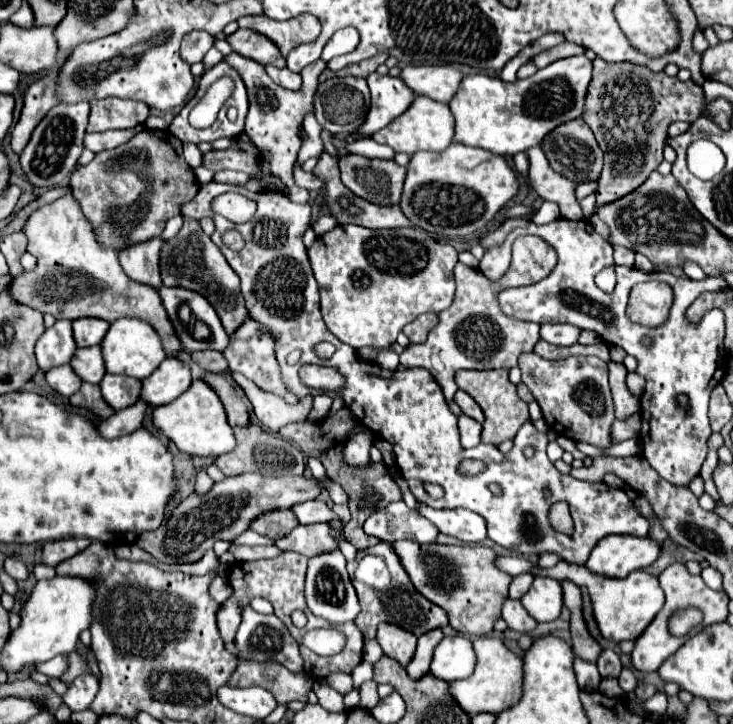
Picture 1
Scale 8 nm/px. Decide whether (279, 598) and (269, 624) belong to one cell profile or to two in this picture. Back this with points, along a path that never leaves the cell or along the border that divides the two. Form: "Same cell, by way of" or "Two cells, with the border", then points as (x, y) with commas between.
Two cells, with the border (274, 614), (279, 619), (281, 619), (281, 621), (287, 626), (289, 633), (291, 633), (291, 635), (298, 642), (300, 642)

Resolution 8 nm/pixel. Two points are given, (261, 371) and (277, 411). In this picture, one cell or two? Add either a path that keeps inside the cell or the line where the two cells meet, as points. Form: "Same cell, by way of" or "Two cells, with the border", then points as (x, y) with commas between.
Two cells, with the border (231, 373), (242, 373), (242, 376), (247, 377), (259, 389), (281, 397), (282, 400), (286, 401), (286, 404), (297, 404), (298, 400)

